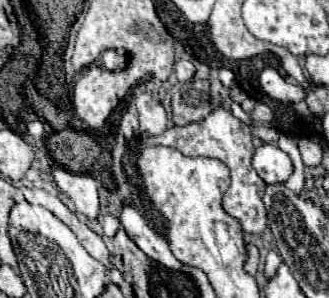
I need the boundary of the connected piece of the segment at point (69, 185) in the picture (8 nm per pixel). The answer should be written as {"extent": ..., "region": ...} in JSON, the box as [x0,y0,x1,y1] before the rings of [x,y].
{"extent":[52,165,100,219],"region":[[[52,165],[52,177],[56,181],[56,185],[62,189],[62,193],[66,193],[74,205],[76,211],[96,219],[100,213],[100,205],[98,205],[98,183],[90,177],[90,175],[76,175],[66,171],[60,165]]]}

